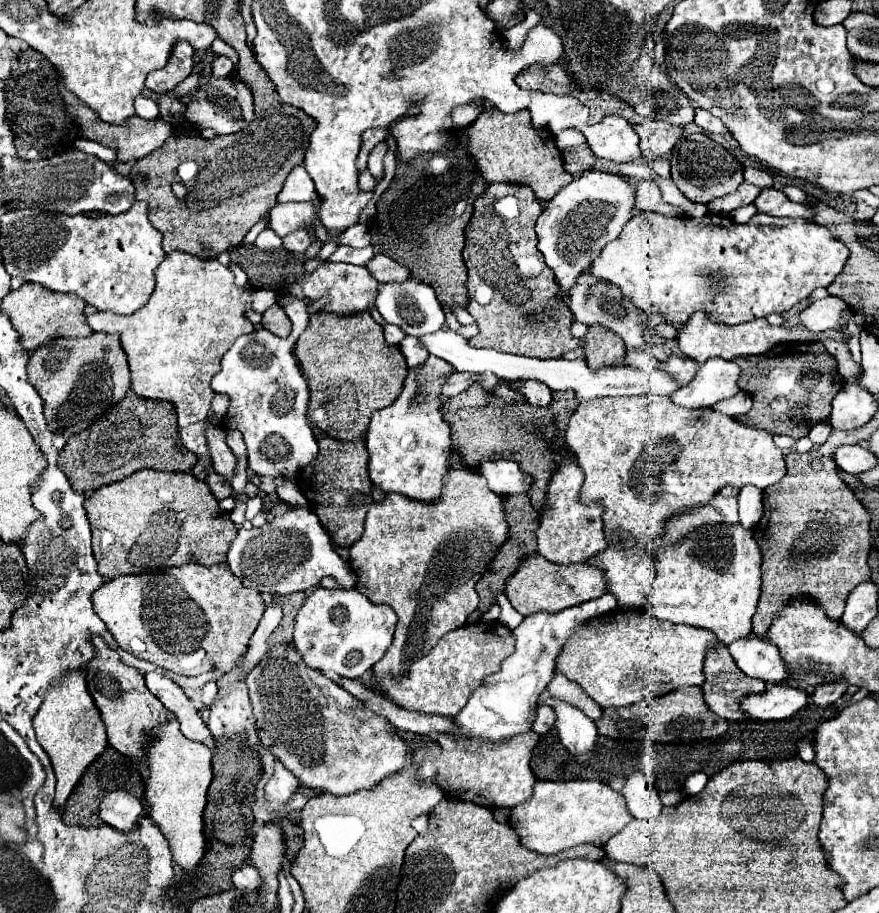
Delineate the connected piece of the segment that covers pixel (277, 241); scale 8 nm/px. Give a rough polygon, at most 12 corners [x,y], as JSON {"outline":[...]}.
{"outline":[[264,229],[255,246],[264,253],[282,247],[282,239],[272,229]]}

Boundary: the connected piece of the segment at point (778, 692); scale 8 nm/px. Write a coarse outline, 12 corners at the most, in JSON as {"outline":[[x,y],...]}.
{"outline":[[772,685],[742,699],[752,719],[788,719],[808,703],[808,693]]}

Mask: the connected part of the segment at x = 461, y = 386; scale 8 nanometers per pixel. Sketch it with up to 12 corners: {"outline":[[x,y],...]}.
{"outline":[[454,373],[443,386],[442,394],[454,397],[475,382],[473,377]]}

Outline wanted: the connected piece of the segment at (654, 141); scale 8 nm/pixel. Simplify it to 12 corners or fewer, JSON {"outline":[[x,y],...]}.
{"outline":[[664,121],[634,125],[648,161],[666,155],[684,137]]}

